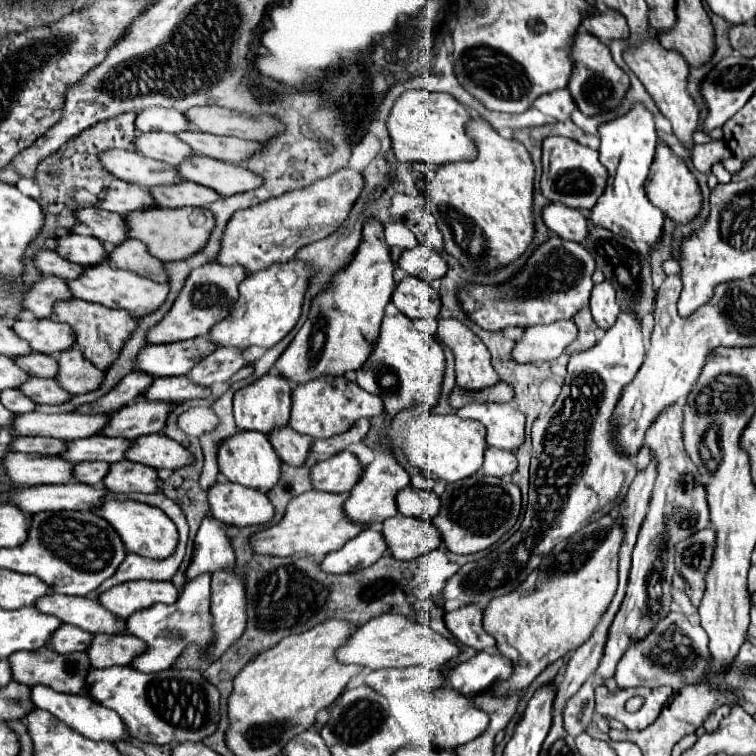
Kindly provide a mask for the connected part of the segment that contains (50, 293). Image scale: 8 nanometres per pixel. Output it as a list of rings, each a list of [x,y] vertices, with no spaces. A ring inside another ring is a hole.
[[[42,275],[36,283],[32,283],[24,295],[22,305],[24,309],[32,311],[34,317],[52,317],[52,303],[56,299],[70,299],[70,291],[66,287],[66,281],[54,275]]]

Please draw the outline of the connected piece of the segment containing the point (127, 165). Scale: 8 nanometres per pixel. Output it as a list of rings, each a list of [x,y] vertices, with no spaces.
[[[124,149],[102,151],[100,163],[114,177],[124,179],[126,183],[140,185],[144,189],[180,181],[180,175],[176,175],[176,169],[172,165],[144,157],[136,151],[124,151]]]

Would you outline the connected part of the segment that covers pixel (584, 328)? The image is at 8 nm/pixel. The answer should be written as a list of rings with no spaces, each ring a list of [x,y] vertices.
[[[590,307],[578,311],[572,321],[578,327],[578,337],[572,345],[566,347],[566,355],[576,355],[580,351],[586,351],[588,347],[594,347],[598,343],[598,325],[590,315]]]

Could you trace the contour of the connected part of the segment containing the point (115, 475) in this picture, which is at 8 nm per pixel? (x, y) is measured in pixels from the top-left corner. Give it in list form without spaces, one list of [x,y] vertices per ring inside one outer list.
[[[118,461],[110,465],[110,471],[102,479],[104,487],[112,493],[154,493],[158,489],[158,475],[156,469],[132,461]]]

